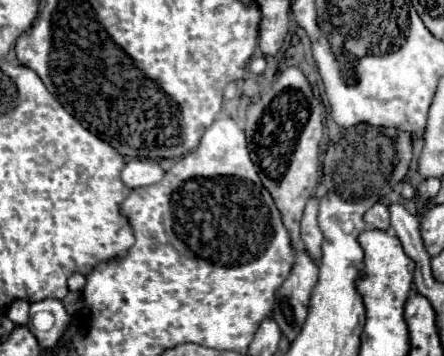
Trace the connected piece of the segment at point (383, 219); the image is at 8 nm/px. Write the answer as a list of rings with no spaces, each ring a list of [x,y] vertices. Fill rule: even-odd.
[[[375,203],[367,213],[365,213],[365,223],[367,227],[373,229],[389,229],[389,211],[383,203]]]

